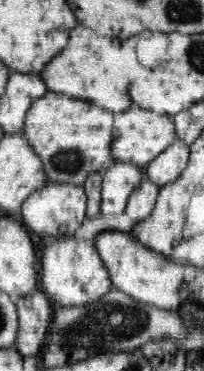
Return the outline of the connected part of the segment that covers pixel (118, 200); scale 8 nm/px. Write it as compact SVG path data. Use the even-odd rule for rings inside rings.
M115 162L115 165L110 167L103 176L101 185L101 213L104 213L104 215L120 215L120 213L124 213L130 194L134 191L134 188L141 184L145 177L144 167L132 162Z

